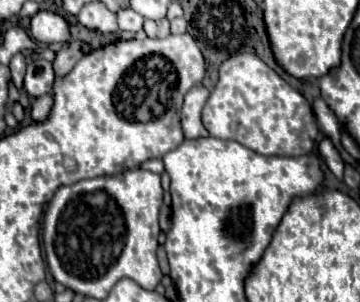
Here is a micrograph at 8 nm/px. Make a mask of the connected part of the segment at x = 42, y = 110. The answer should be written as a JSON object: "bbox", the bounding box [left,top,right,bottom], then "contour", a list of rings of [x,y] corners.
{"bbox":[31,95,53,123],"contour":[[[41,95],[41,97],[37,97],[37,101],[31,107],[31,117],[35,121],[43,123],[49,119],[51,111],[53,111],[53,95]]]}

